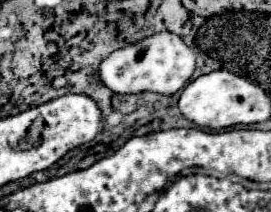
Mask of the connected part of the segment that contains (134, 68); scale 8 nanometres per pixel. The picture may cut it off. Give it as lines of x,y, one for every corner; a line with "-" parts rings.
159,32
137,44
111,52
101,62
101,80
107,88
117,94
139,94
139,92
157,92
157,94
175,94
187,86
197,66
197,56
177,34

